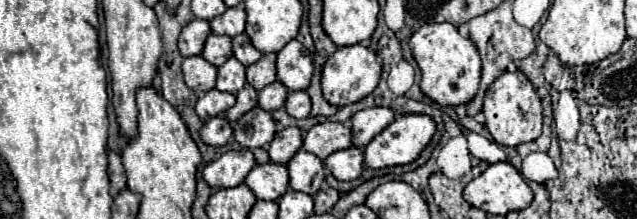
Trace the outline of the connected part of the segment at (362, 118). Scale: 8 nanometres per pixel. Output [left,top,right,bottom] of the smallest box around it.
[350,107,396,145]

